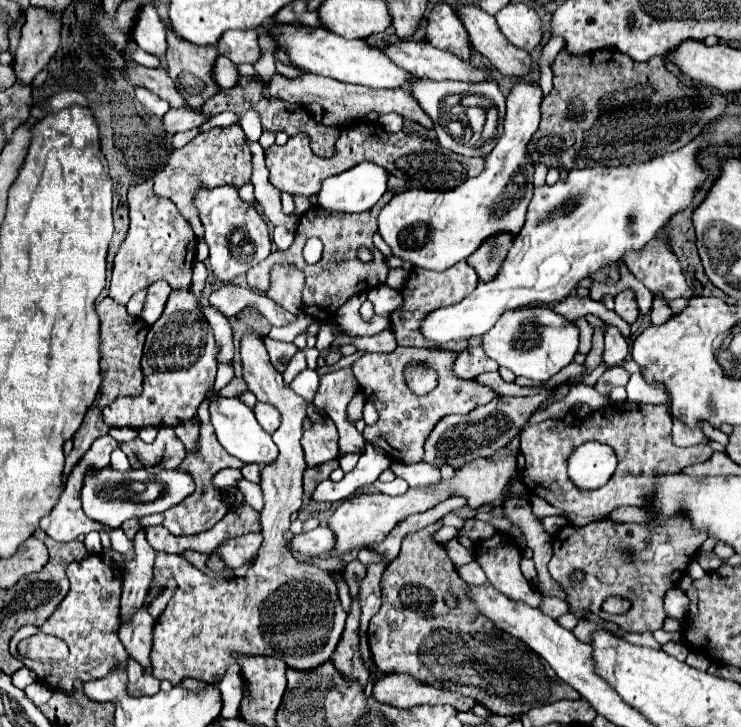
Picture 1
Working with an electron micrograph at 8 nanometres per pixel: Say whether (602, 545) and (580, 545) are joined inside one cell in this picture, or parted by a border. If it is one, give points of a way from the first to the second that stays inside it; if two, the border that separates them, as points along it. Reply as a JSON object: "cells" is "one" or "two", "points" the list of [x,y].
{"cells":"one","points":[[591,550]]}

